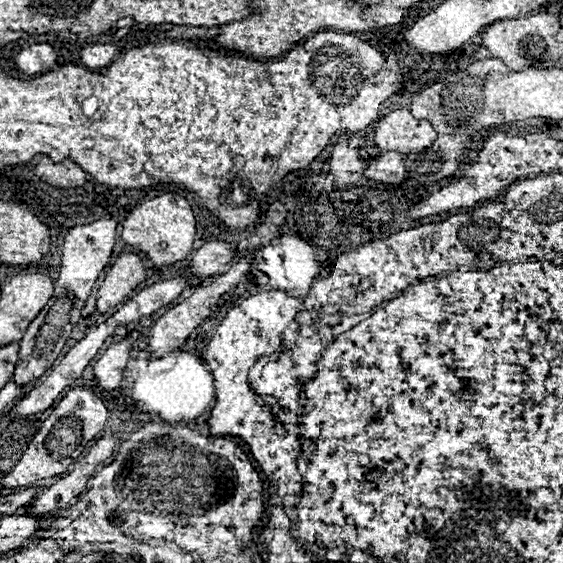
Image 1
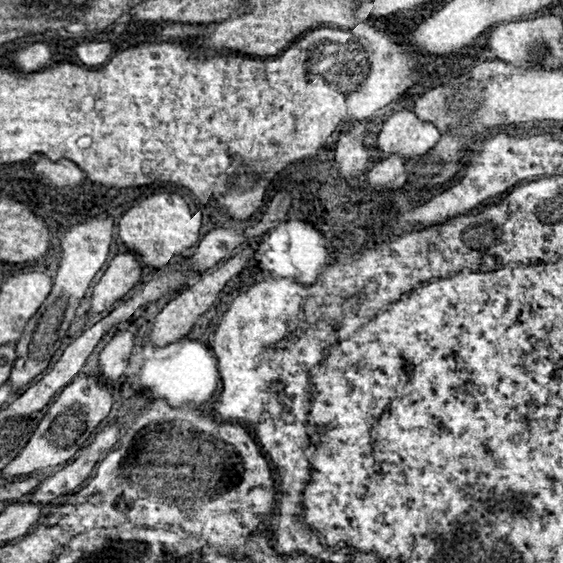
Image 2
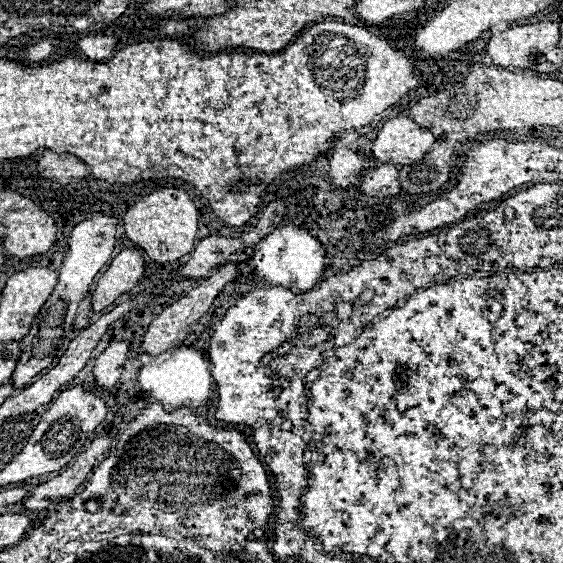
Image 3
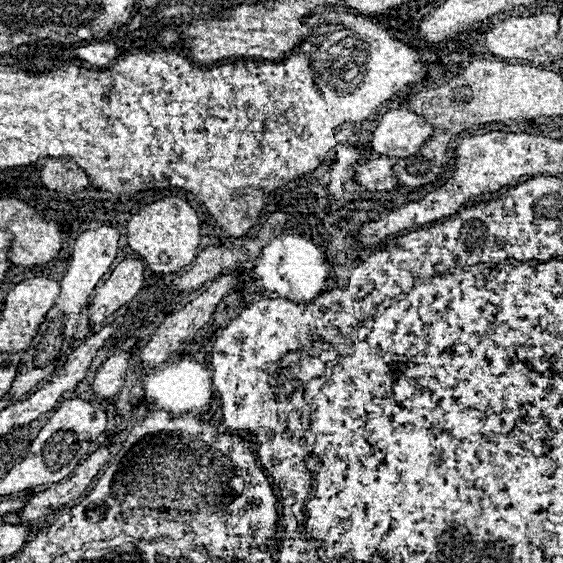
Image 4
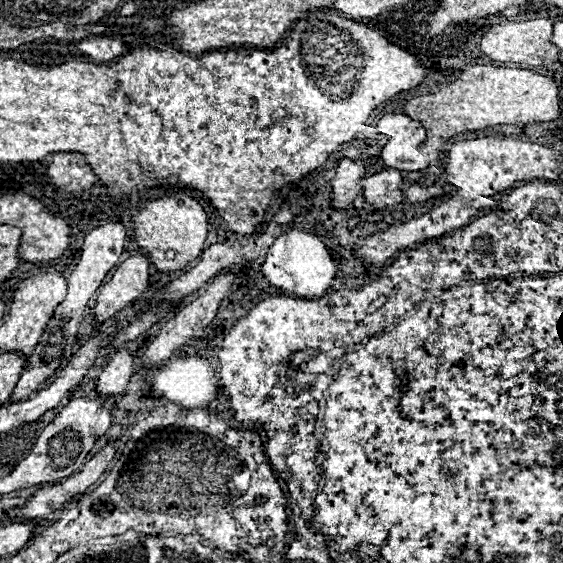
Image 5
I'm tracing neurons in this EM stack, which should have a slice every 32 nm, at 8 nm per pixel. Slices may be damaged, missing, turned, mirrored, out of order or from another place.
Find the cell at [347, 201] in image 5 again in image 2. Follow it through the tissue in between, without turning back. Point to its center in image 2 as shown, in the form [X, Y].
[350, 153]

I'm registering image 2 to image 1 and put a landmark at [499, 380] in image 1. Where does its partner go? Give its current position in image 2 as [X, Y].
[503, 382]

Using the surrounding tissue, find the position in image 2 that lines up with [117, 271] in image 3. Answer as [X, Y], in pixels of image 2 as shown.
[112, 277]

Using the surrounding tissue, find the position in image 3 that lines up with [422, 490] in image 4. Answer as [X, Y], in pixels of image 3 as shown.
[424, 499]

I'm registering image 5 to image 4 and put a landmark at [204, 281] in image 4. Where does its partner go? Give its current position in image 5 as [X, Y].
[210, 276]

